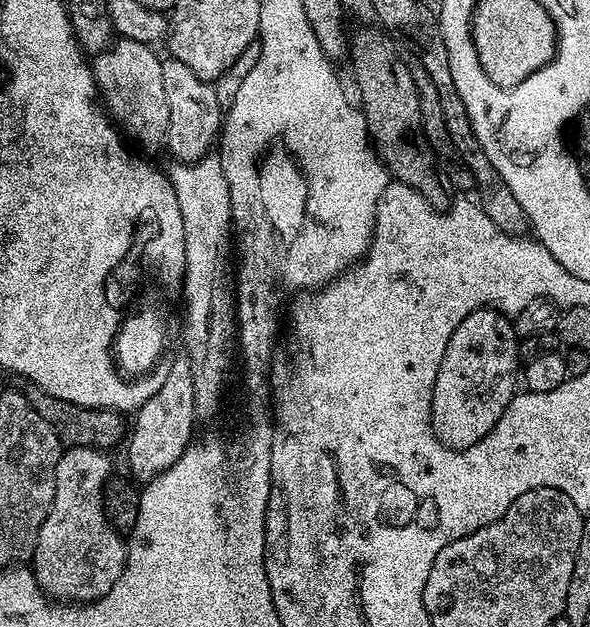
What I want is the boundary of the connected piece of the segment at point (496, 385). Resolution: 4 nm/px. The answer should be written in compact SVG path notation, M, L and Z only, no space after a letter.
M479 309L462 323L450 335L450 343L444 345L444 354L440 357L438 375L432 388L432 435L451 449L469 449L474 447L490 430L502 411L511 403L518 389L518 338L516 326L499 309Z

